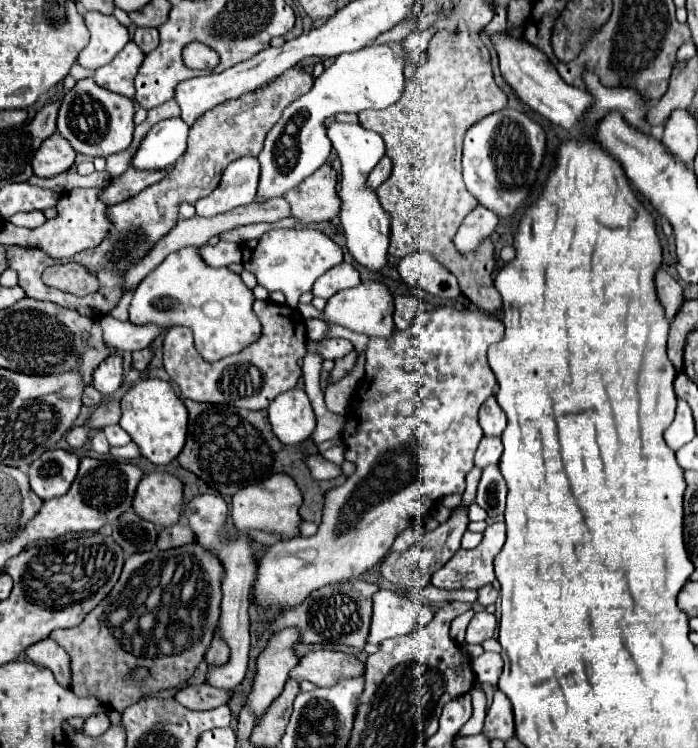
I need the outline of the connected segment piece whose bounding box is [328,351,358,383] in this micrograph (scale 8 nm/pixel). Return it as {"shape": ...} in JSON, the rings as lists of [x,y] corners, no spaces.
{"shape":[[[356,351],[348,353],[348,355],[346,355],[346,357],[342,357],[342,359],[336,359],[336,365],[334,365],[334,369],[330,371],[328,383],[338,383],[342,377],[346,377],[346,375],[348,375],[348,373],[354,369],[356,359],[358,359]]]}

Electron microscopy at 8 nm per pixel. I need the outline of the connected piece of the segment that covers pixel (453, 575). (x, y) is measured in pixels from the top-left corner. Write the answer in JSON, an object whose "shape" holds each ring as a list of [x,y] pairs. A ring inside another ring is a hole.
{"shape":[[[504,523],[488,525],[482,543],[474,549],[458,549],[456,555],[434,573],[432,585],[440,589],[480,589],[492,583],[496,579],[494,557],[500,553],[504,539]]]}

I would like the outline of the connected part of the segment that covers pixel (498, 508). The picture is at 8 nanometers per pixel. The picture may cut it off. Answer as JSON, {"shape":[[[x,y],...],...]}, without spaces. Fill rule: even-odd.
{"shape":[[[488,465],[482,471],[480,483],[478,483],[478,495],[476,503],[486,509],[490,519],[500,517],[504,513],[504,503],[506,503],[506,481],[500,473],[498,465]]]}

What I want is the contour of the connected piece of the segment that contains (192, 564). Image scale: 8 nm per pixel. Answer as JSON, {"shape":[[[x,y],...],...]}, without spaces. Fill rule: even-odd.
{"shape":[[[198,543],[130,555],[114,589],[78,627],[50,633],[70,655],[70,689],[80,697],[94,695],[102,705],[122,713],[144,695],[184,683],[214,639],[220,617],[222,575],[224,569],[220,561]],[[136,665],[152,669],[152,681],[148,681],[144,689],[122,685],[120,681],[120,677]]]}

